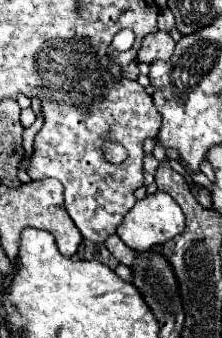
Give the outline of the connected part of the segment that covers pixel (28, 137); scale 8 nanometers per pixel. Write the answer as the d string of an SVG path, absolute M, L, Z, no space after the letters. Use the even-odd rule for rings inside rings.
M39 113L37 115L36 121L29 127L24 129L23 131L23 148L24 148L24 158L21 160L20 164L19 164L19 168L21 168L24 165L24 159L27 157L30 157L33 153L33 141L34 141L34 137L36 135L36 133L38 133L38 131L42 128L44 123L44 117L43 117L43 113Z

